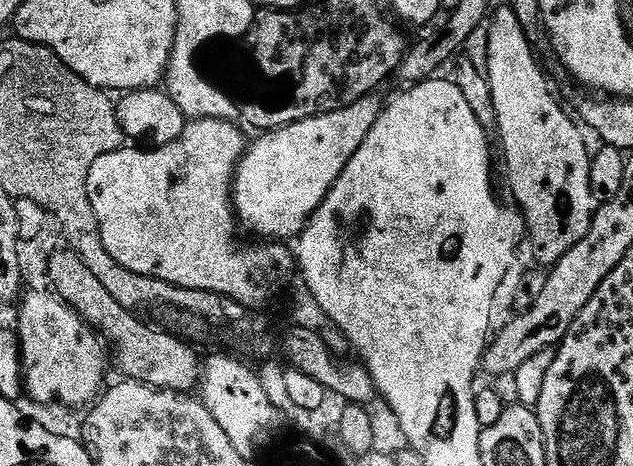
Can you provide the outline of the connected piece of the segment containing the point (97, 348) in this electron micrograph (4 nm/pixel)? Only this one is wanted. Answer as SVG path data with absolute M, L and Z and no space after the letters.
M25 292L18 305L20 366L24 369L27 396L40 405L91 406L105 388L105 342L71 305L60 300L55 292L47 292Z

